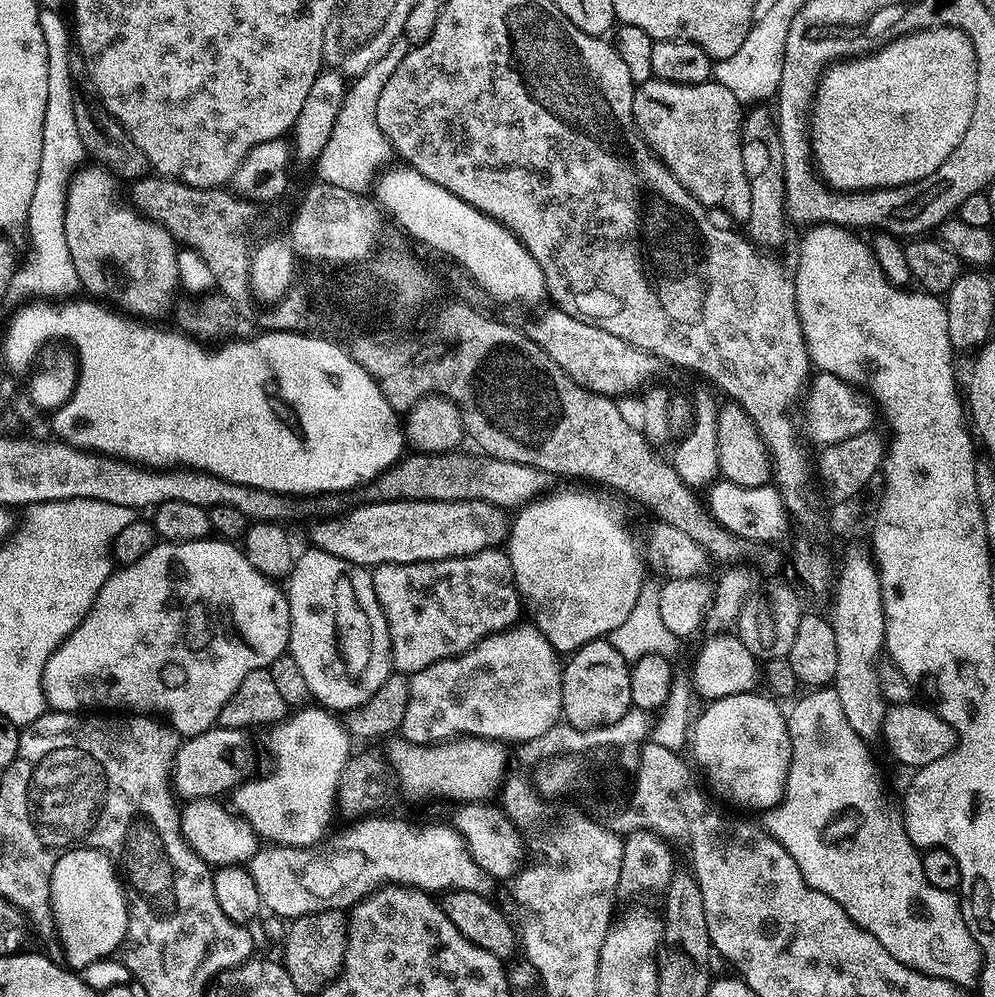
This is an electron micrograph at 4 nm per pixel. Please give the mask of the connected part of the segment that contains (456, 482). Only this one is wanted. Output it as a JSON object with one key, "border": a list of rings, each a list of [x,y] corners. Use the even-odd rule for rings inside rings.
{"border":[[[453,450],[447,454],[408,454],[399,462],[383,469],[375,477],[372,492],[377,501],[382,500],[471,500],[483,498],[505,510],[523,506],[547,493],[549,473],[530,464],[510,460],[489,459],[488,469],[476,464],[468,456],[459,456]]]}

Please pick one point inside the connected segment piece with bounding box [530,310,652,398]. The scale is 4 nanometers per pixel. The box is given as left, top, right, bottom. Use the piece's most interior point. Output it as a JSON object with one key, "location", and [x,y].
{"location":[598,360]}

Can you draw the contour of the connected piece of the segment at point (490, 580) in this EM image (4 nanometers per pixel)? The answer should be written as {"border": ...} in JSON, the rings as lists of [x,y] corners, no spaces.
{"border":[[[499,547],[488,548],[484,552],[479,552],[473,556],[452,556],[448,560],[418,560],[409,564],[378,564],[371,569],[371,574],[376,601],[382,606],[384,617],[388,623],[393,669],[405,674],[421,672],[423,668],[433,664],[435,660],[447,659],[455,654],[467,651],[473,644],[483,639],[487,634],[513,627],[518,620],[516,615],[520,612],[520,604],[522,608],[522,597],[520,591],[516,589],[516,579],[514,578],[512,563],[510,562],[507,551],[501,550]]]}

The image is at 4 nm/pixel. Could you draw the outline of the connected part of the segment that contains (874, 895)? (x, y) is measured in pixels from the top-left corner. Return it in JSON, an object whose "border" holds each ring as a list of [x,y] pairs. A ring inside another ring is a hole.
{"border":[[[825,686],[805,693],[786,712],[788,733],[792,739],[792,765],[788,771],[788,784],[784,787],[784,799],[763,813],[762,827],[786,849],[790,858],[794,858],[808,887],[834,898],[834,902],[838,902],[838,906],[846,910],[850,919],[874,934],[878,942],[886,946],[889,954],[898,958],[898,962],[925,972],[927,976],[948,979],[948,896],[944,896],[944,889],[936,892],[938,886],[931,884],[926,874],[919,871],[922,866],[921,853],[916,850],[908,852],[908,848],[913,847],[913,842],[904,829],[901,813],[892,812],[888,805],[884,780],[876,769],[876,760],[872,757],[871,750],[868,749],[869,741],[856,733],[850,722],[846,722],[835,687]],[[844,808],[852,808],[856,816],[860,816],[860,812],[867,812],[872,816],[875,830],[877,828],[880,832],[869,830],[861,836],[852,836],[851,844],[848,844],[848,836],[828,836],[828,847],[825,847],[820,841],[824,816],[832,820],[832,816],[840,816]],[[891,844],[896,847],[896,852],[879,851],[881,846]]]}

